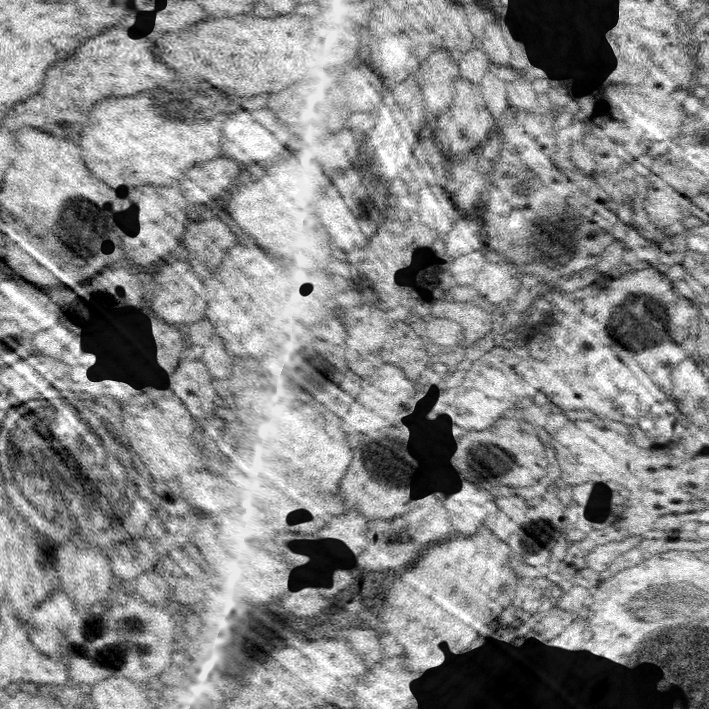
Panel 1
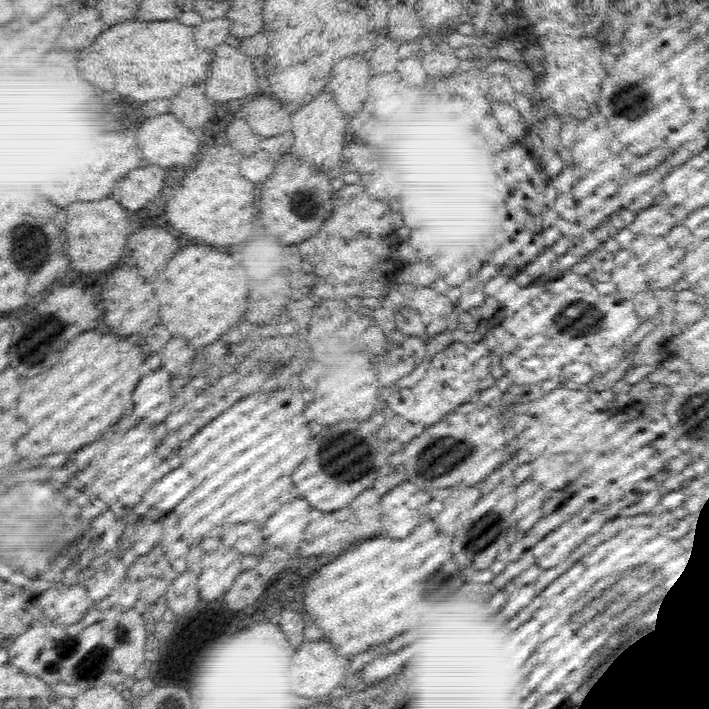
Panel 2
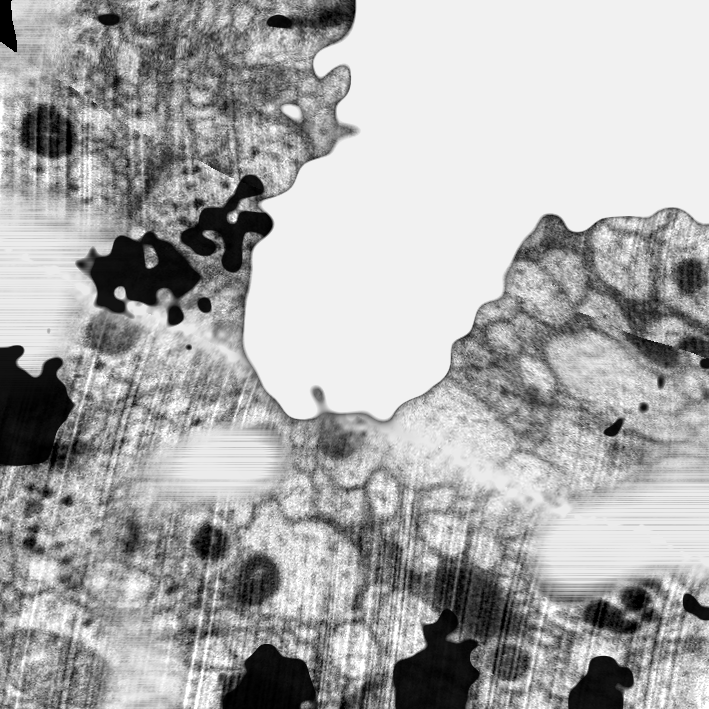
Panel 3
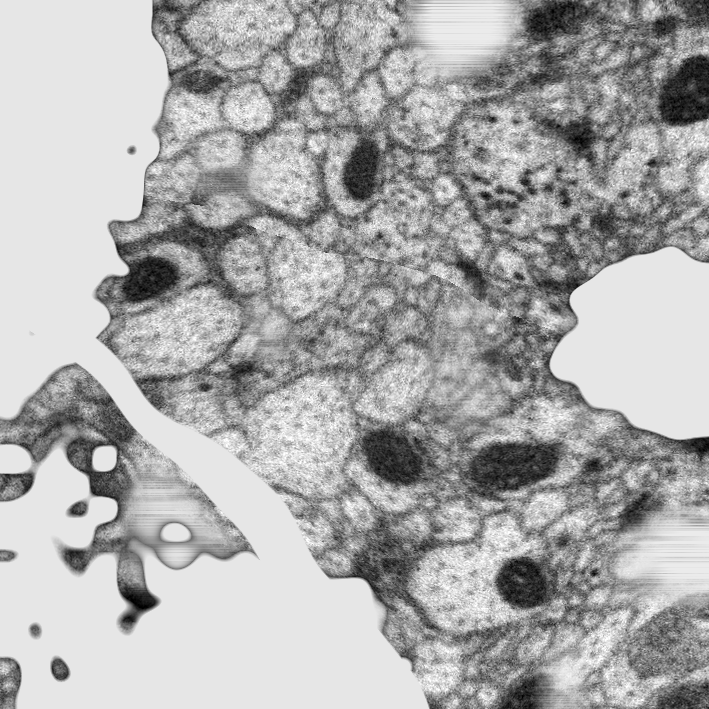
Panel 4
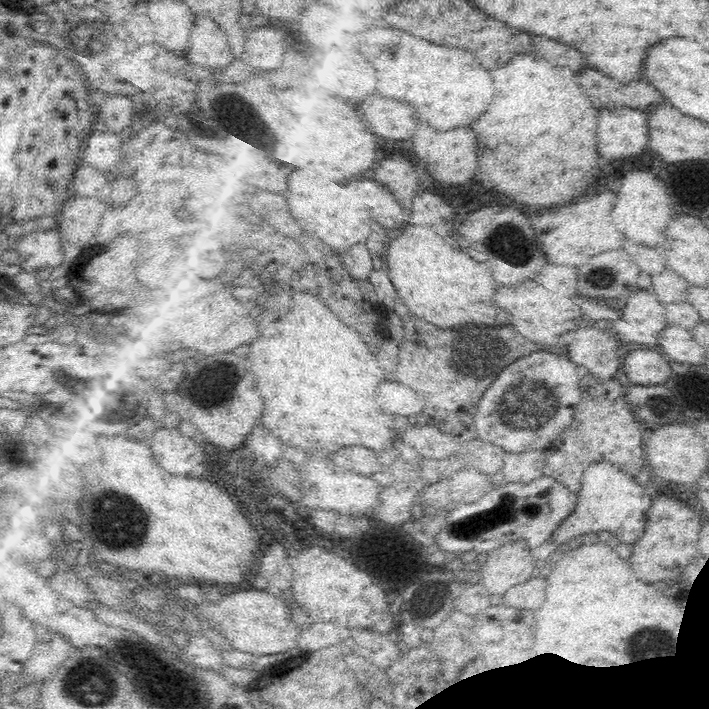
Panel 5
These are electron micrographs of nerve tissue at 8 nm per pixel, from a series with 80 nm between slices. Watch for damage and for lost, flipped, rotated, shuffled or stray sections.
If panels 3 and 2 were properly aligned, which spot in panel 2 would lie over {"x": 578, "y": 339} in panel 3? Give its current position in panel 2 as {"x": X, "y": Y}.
{"x": 112, "y": 339}

